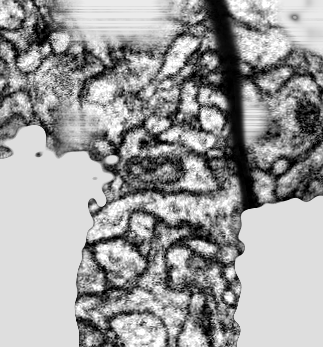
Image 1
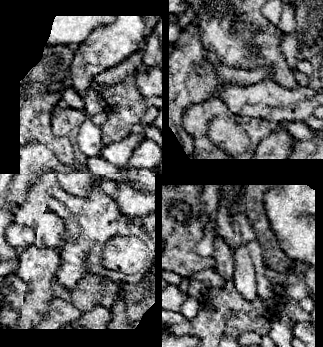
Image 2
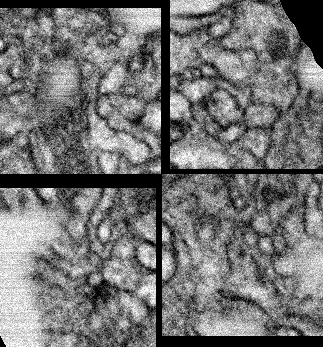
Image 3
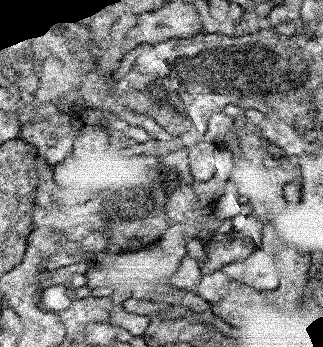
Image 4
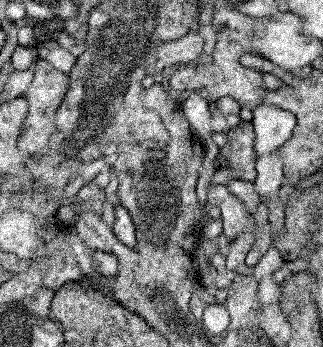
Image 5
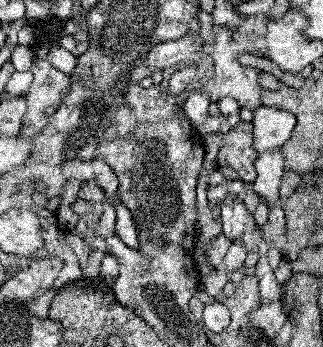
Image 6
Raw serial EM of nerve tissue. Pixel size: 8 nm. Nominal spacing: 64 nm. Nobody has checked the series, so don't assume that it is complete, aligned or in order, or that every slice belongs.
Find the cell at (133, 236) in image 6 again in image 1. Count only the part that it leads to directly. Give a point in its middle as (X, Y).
(141, 226)

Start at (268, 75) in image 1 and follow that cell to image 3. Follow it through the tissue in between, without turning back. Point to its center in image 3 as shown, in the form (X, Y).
(219, 30)

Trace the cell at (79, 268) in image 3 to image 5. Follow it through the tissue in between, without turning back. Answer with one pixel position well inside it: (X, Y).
(49, 86)

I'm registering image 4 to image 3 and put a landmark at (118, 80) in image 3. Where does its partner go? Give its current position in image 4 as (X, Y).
(257, 130)

